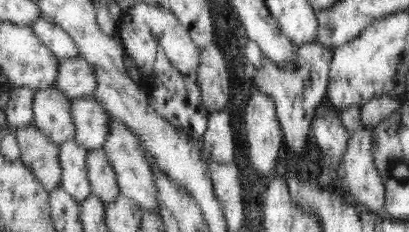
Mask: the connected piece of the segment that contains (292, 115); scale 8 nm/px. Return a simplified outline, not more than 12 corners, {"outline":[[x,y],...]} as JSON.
{"outline":[[298,46],[297,69],[270,60],[255,76],[273,99],[284,142],[307,157],[335,47]]}

